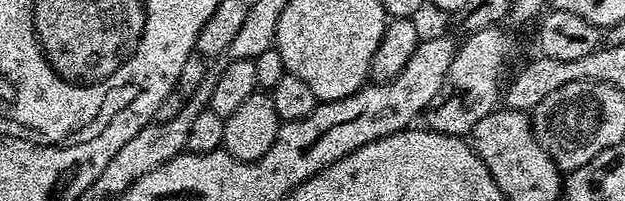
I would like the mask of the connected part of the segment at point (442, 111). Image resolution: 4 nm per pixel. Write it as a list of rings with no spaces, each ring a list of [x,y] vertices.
[[[488,27],[464,36],[465,44],[462,42],[457,48],[440,95],[424,112],[424,126],[428,130],[465,137],[473,132],[479,121],[483,121],[483,117],[487,117],[487,113],[498,110],[499,96],[503,91],[501,70],[505,67],[505,58],[513,51],[508,33],[501,30],[505,29]]]

